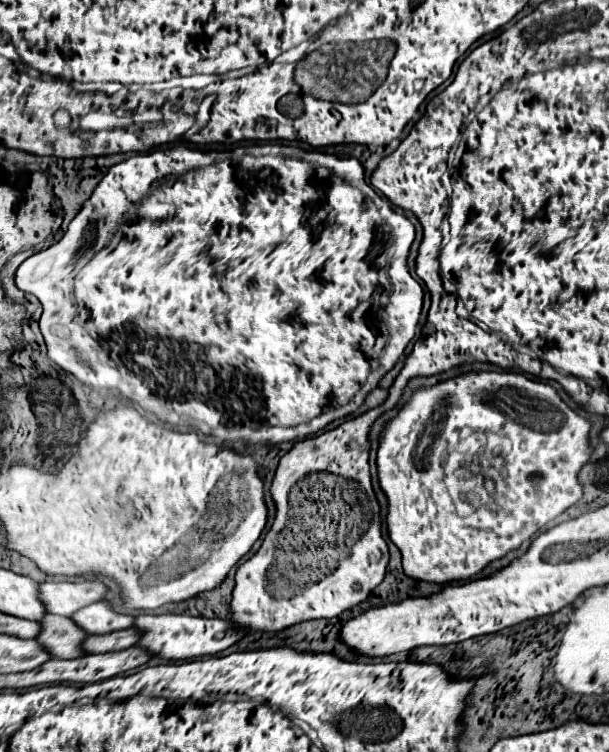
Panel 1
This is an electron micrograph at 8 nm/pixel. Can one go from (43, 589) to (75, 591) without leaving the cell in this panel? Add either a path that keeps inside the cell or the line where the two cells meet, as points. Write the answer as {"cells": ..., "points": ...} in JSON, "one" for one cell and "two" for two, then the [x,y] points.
{"cells":"one","points":[[59,594]]}

